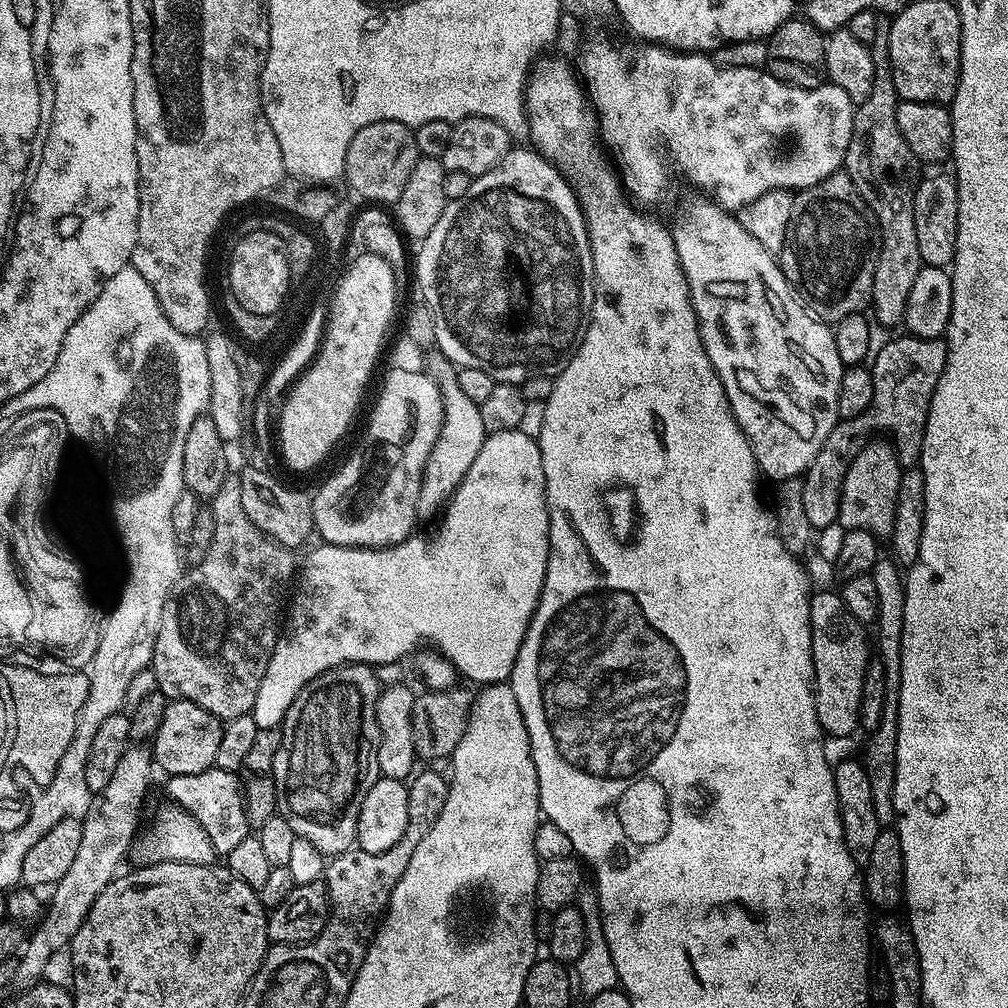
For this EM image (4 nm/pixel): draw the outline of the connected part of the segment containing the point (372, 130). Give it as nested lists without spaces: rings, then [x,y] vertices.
[[[374,122],[370,126],[362,126],[358,134],[354,134],[354,142],[350,142],[350,150],[346,150],[343,179],[357,192],[355,195],[361,201],[373,200],[376,204],[395,205],[398,198],[402,198],[402,190],[406,187],[406,178],[410,178],[410,170],[414,170],[418,153],[416,151],[416,133],[409,125],[402,122]]]

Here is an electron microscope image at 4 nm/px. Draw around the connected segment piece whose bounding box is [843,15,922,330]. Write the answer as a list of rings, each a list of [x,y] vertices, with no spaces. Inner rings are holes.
[[[878,15],[878,34],[874,34],[874,42],[870,46],[874,82],[866,102],[855,105],[852,137],[843,162],[843,167],[854,182],[858,194],[862,194],[880,230],[880,253],[878,266],[874,270],[870,312],[879,327],[889,330],[895,329],[895,324],[903,325],[906,298],[910,298],[910,286],[914,286],[914,278],[918,278],[922,267],[918,254],[918,234],[914,231],[914,194],[922,179],[922,164],[910,146],[906,146],[902,130],[898,130],[896,107],[900,105],[901,99],[894,90],[888,53],[891,25],[889,17]]]

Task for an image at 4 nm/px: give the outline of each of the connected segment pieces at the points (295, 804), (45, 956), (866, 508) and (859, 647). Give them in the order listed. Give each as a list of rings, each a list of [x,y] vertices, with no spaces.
[[[339,664],[336,668],[327,668],[322,675],[314,678],[305,688],[297,694],[294,702],[286,710],[284,723],[280,725],[280,745],[278,754],[274,754],[274,766],[272,767],[272,777],[276,783],[276,810],[294,830],[294,834],[313,846],[318,846],[320,853],[326,858],[331,858],[347,852],[349,848],[356,844],[356,823],[358,822],[358,810],[362,806],[362,798],[366,798],[366,790],[374,786],[374,782],[379,780],[381,775],[378,770],[378,742],[380,741],[380,731],[378,730],[378,714],[376,713],[376,703],[380,697],[382,685],[376,677],[375,667],[366,664]]]
[[[130,746],[122,754],[122,762],[118,762],[118,770],[114,770],[114,775],[106,785],[106,790],[93,795],[90,810],[82,821],[82,842],[78,846],[78,854],[74,857],[70,870],[66,870],[66,874],[62,874],[60,881],[51,889],[52,901],[50,899],[47,901],[46,911],[41,916],[39,924],[31,929],[32,937],[29,938],[28,945],[26,945],[27,940],[23,945],[24,953],[22,953],[23,948],[19,953],[11,983],[13,989],[34,988],[45,979],[44,971],[47,970],[48,963],[55,958],[56,952],[62,951],[63,948],[65,951],[71,945],[74,934],[78,934],[82,922],[86,922],[86,914],[90,914],[98,894],[102,894],[102,890],[106,890],[106,886],[110,886],[110,882],[116,879],[121,871],[120,863],[123,862],[124,855],[127,854],[128,847],[132,844],[132,838],[136,832],[136,822],[140,816],[140,806],[147,798],[148,787],[152,784],[152,772],[154,773],[154,757],[151,747]]]
[[[870,442],[850,462],[840,487],[838,521],[847,530],[866,530],[877,538],[891,537],[902,465],[893,445]]]
[[[839,591],[811,593],[810,630],[812,631],[812,686],[816,694],[816,713],[821,733],[848,736],[860,723],[862,682],[870,659],[870,636],[842,602]]]

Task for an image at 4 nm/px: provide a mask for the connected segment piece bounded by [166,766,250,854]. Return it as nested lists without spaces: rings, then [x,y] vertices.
[[[218,767],[207,768],[199,774],[168,776],[168,796],[173,805],[188,812],[204,830],[216,853],[226,854],[250,835],[248,819],[244,814],[242,780],[235,772],[227,772]]]

